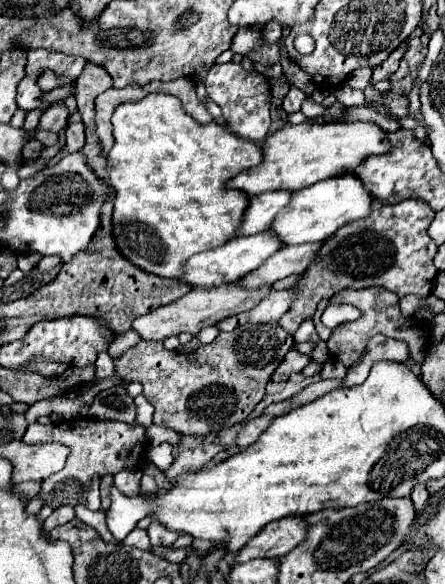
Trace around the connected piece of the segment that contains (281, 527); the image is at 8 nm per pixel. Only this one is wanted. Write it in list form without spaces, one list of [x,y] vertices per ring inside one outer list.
[[[284,517],[284,521],[272,521],[266,525],[248,545],[238,553],[236,563],[244,563],[256,557],[282,557],[308,537],[306,517]]]

